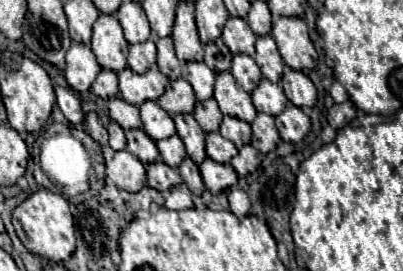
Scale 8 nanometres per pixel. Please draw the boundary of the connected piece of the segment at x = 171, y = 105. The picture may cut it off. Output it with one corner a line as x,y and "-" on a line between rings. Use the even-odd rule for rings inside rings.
177,78
177,80
169,80
169,86
165,88
165,94
157,102
165,112
175,116
179,112
191,112
195,108
197,98
193,94
191,84
183,78

